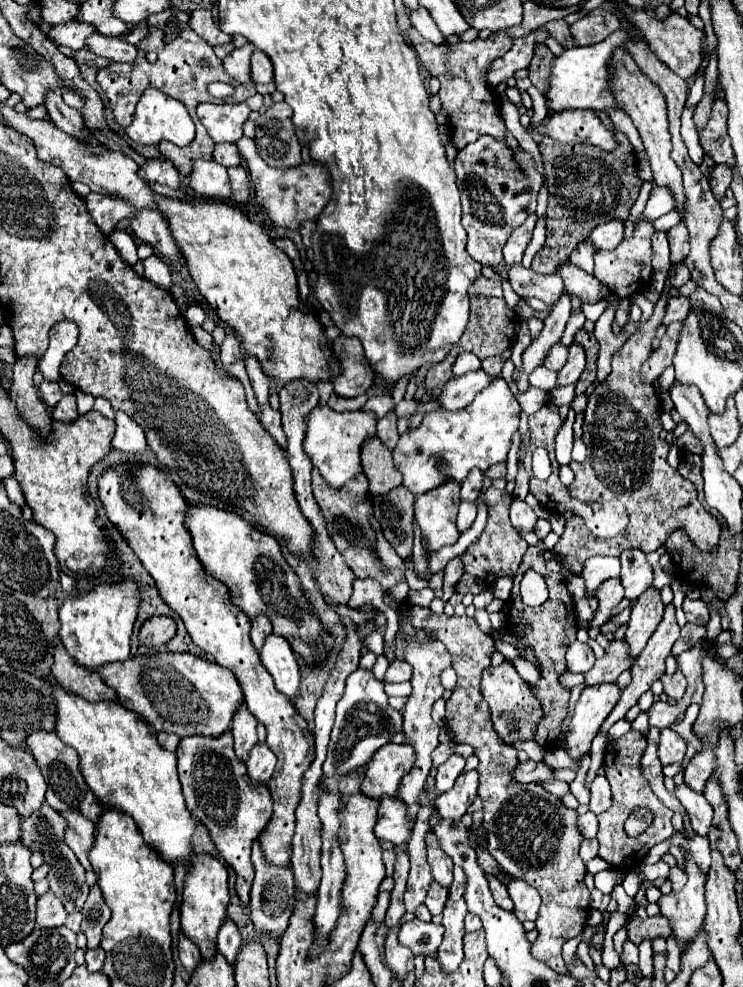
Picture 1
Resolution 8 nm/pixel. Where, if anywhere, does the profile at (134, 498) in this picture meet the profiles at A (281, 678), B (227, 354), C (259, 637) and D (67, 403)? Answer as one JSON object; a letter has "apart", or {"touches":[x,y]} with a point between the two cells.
{"A":{"touches":[273,679]},"B":"apart","C":{"touches":[250,638]},"D":"apart"}

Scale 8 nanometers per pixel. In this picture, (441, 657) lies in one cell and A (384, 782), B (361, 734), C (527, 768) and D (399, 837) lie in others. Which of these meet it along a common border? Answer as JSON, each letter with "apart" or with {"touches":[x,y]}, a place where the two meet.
{"A":{"touches":[411,768]},"B":{"touches":[403,720]},"C":"apart","D":{"touches":[406,806]}}

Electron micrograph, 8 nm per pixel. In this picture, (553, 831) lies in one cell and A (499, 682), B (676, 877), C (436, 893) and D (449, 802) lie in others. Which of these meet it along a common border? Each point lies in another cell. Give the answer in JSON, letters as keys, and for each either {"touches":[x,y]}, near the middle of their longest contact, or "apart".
{"A":{"touches":[489,710]},"B":"apart","C":"apart","D":{"touches":[478,781]}}

